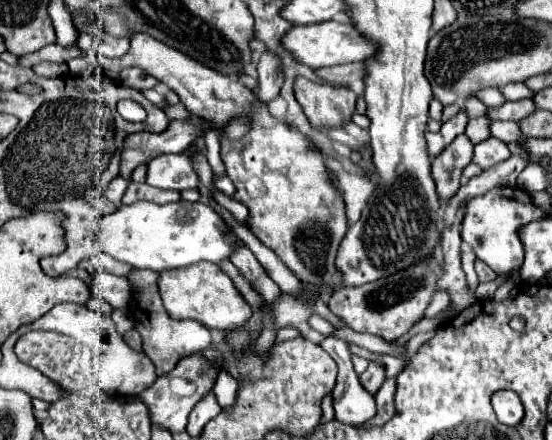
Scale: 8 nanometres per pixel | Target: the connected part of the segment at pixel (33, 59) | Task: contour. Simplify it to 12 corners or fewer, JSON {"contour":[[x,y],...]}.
{"contour":[[58,43],[24,55],[22,67],[40,61],[66,63],[74,57],[94,59],[94,53],[80,47],[62,47]]}

